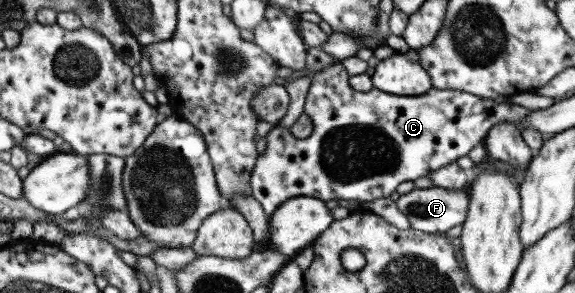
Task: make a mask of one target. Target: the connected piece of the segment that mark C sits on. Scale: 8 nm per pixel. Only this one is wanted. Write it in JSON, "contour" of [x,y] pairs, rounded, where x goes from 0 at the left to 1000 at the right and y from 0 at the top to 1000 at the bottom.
{"contour":[[[586,208],[543,253],[539,263],[539,290],[529,338],[525,382],[534,389],[541,410],[543,447],[537,454],[537,464],[520,478],[520,471],[513,471],[513,464],[503,451],[503,440],[490,433],[487,416],[473,427],[468,451],[459,464],[463,474],[461,509],[454,526],[449,526],[435,594],[433,642],[437,645],[437,669],[450,689],[456,717],[466,737],[490,689],[511,669],[537,669],[563,686],[579,679],[621,683],[630,693],[645,689],[645,683],[656,683],[656,676],[673,676],[680,655],[689,652],[690,635],[694,635],[697,621],[725,614],[725,608],[732,608],[732,601],[746,604],[751,587],[791,556],[791,546],[810,532],[826,491],[840,485],[847,447],[857,423],[868,413],[903,416],[903,410],[910,410],[923,375],[903,358],[863,348],[857,338],[838,338],[831,328],[812,321],[812,314],[779,311],[774,304],[760,307],[753,297],[741,317],[732,317],[729,328],[682,324],[656,307],[654,300],[647,300],[638,314],[621,314],[607,294],[605,253],[600,246],[595,215]]]}

